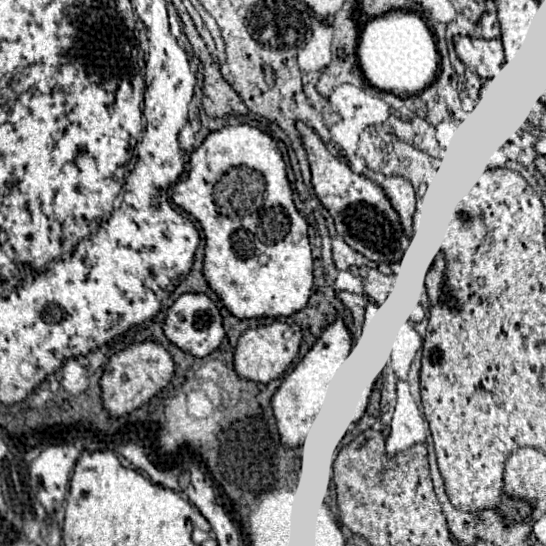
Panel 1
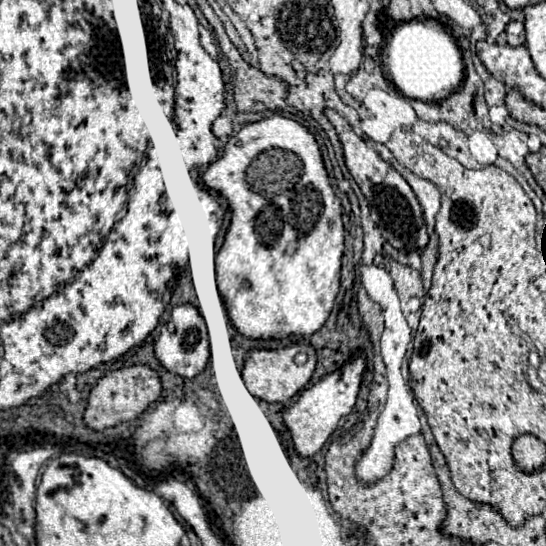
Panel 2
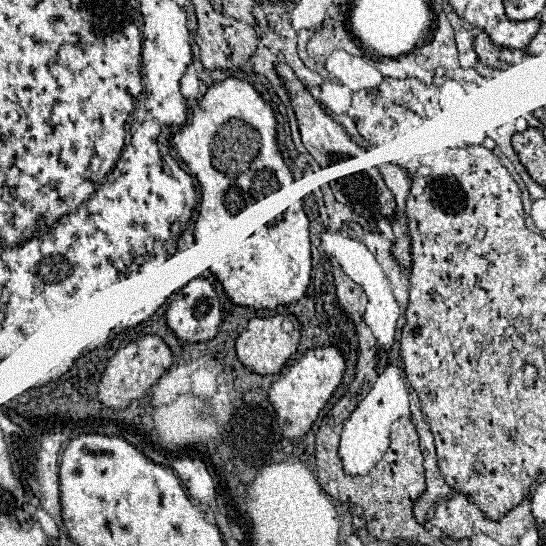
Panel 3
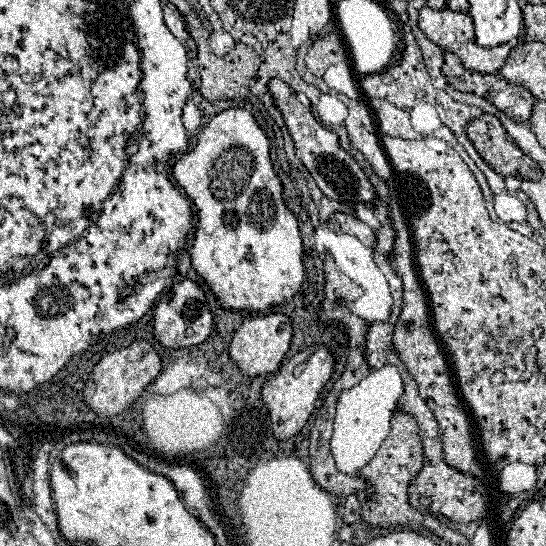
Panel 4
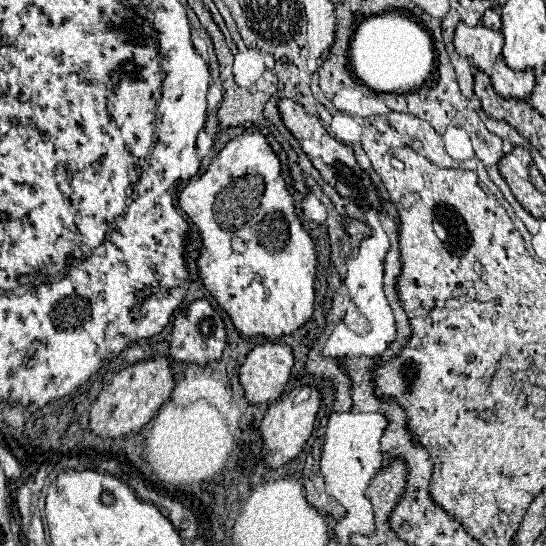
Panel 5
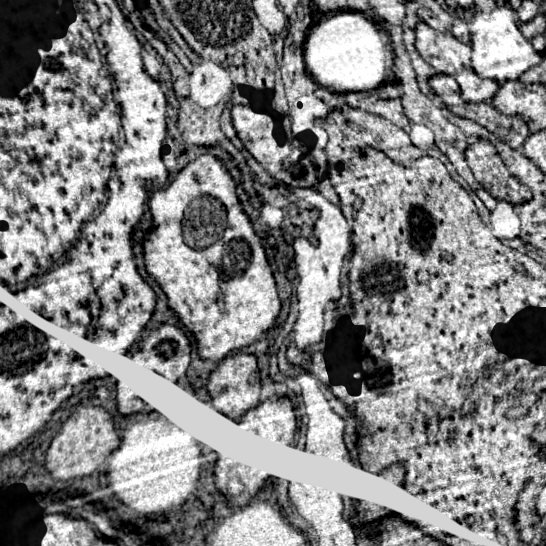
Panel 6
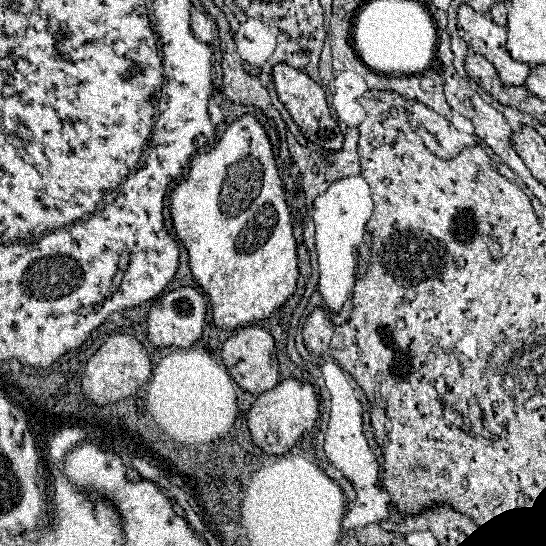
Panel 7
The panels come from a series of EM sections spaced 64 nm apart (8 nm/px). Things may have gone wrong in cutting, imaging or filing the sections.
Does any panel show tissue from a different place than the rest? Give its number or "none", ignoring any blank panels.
none

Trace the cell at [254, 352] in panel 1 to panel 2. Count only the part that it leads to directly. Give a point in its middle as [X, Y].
[277, 375]

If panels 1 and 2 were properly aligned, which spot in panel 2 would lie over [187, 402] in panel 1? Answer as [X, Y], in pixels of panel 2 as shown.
[176, 417]

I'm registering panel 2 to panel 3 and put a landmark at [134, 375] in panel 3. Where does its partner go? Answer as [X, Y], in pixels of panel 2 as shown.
[116, 406]

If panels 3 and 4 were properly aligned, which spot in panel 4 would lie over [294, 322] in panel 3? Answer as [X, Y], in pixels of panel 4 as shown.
[290, 316]

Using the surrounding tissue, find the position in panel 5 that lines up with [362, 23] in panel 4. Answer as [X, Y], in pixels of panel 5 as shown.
[402, 40]

